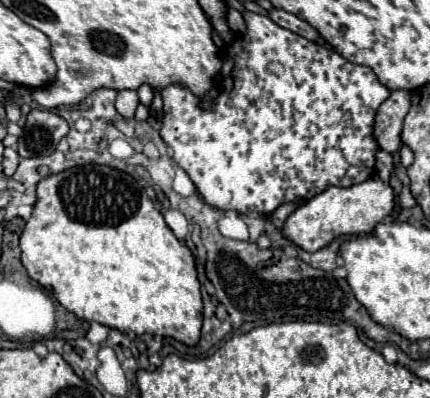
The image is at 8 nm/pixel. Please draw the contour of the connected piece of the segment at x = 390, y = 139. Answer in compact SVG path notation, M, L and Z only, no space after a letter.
M395 90L379 106L375 118L375 138L381 150L395 154L401 148L401 128L403 118L409 112L411 96L407 90Z

